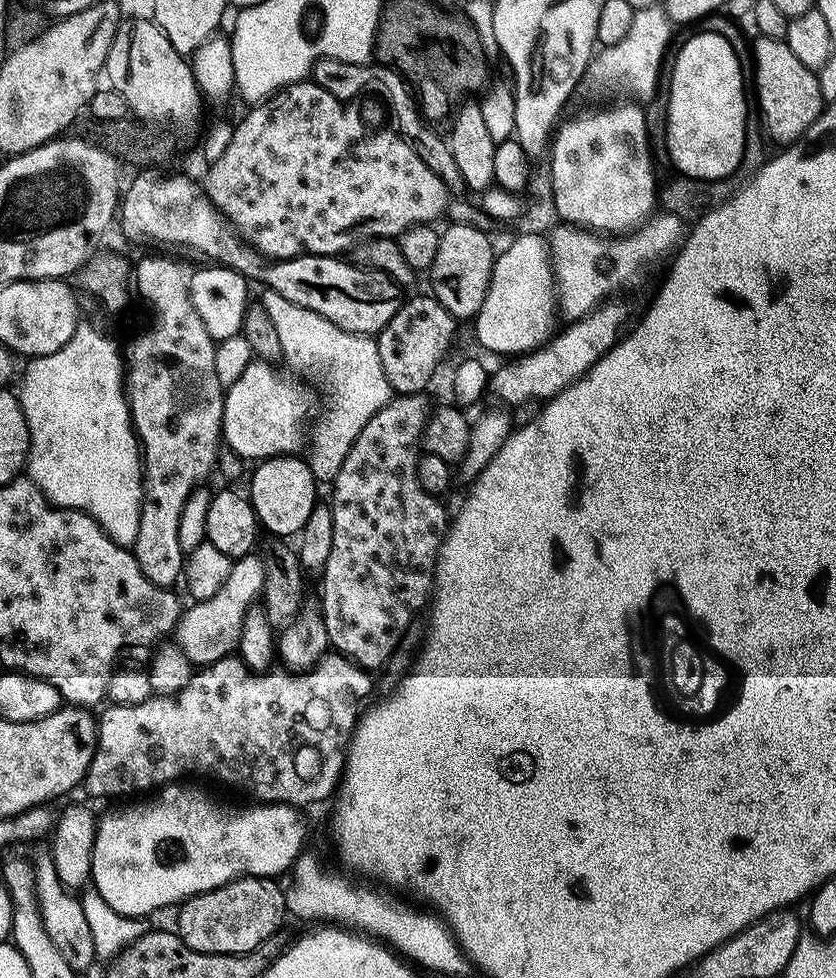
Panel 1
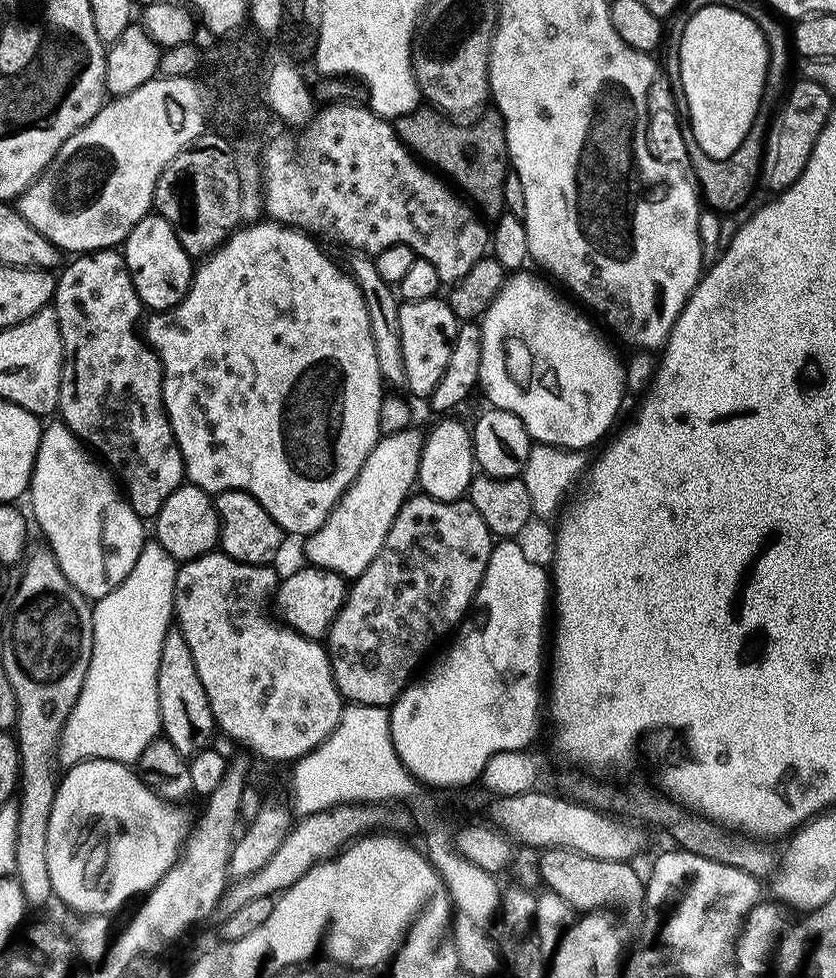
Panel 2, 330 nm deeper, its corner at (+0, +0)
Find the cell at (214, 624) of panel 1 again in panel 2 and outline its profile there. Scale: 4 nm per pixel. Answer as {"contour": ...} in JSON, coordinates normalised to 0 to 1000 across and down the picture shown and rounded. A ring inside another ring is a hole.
{"contour":[[[498,436],[465,446],[456,445],[438,472],[433,472],[433,481],[428,481],[423,493],[400,516],[388,537],[362,553],[364,569],[368,572],[365,574],[370,578],[403,585],[413,591],[425,591],[447,575],[476,521],[499,494],[507,447],[508,443],[501,442]]]}

